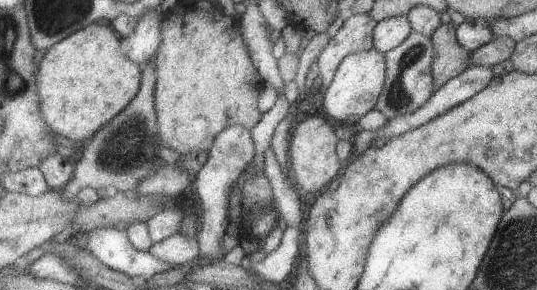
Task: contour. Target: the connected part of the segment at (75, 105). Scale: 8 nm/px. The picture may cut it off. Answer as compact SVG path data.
M90 23L46 49L41 58L37 68L37 90L42 118L46 120L51 132L67 137L77 146L131 101L139 89L141 72L141 67L125 55L122 39L111 25Z

